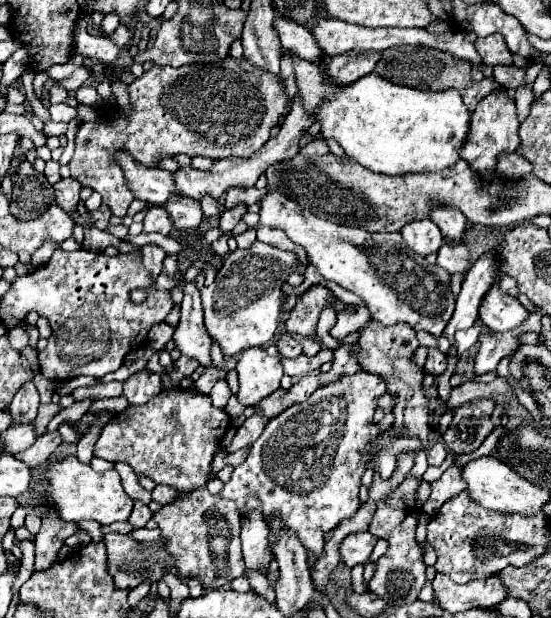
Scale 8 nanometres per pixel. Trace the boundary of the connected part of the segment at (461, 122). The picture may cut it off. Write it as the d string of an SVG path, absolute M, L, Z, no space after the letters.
M288 52L294 60L294 74L296 74L296 86L298 96L302 98L302 106L308 116L312 116L320 124L320 136L322 138L334 138L348 158L356 160L364 168L370 168L380 174L408 174L408 172L436 172L444 170L446 166L452 166L458 160L458 150L464 144L464 138L468 134L470 124L470 112L464 106L462 98L456 90L444 90L444 92L422 92L416 88L400 86L394 82L388 82L384 78L378 78L378 74L368 74L358 78L356 82L350 82L346 86L340 86L332 82L326 74L326 64L314 64L298 58L294 52Z

